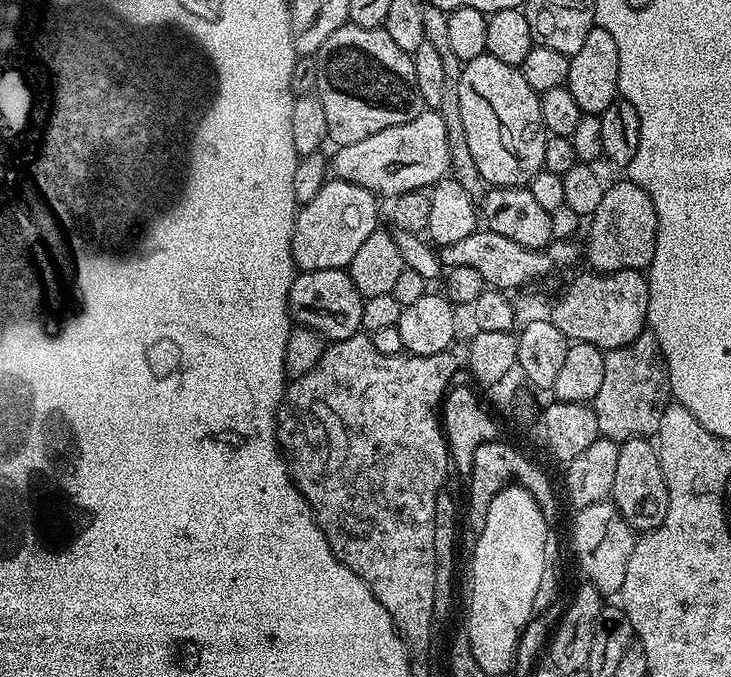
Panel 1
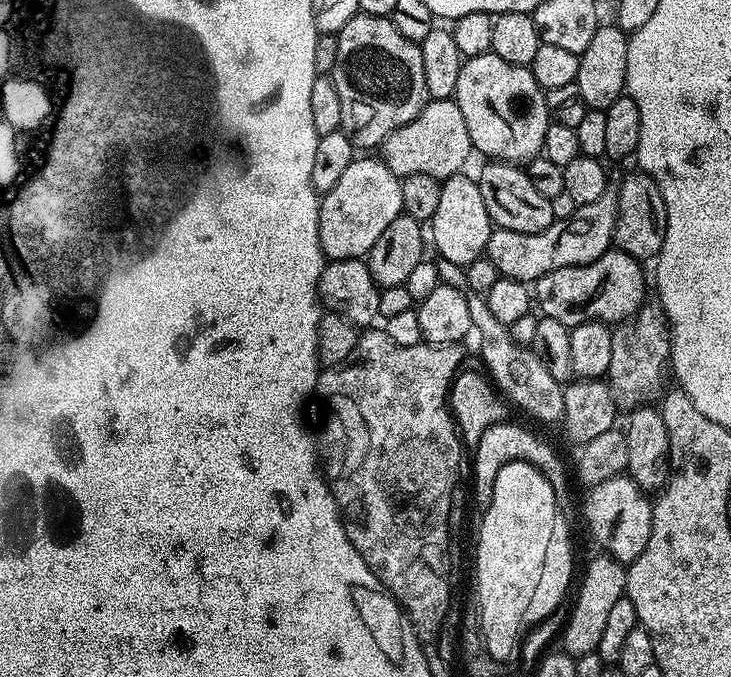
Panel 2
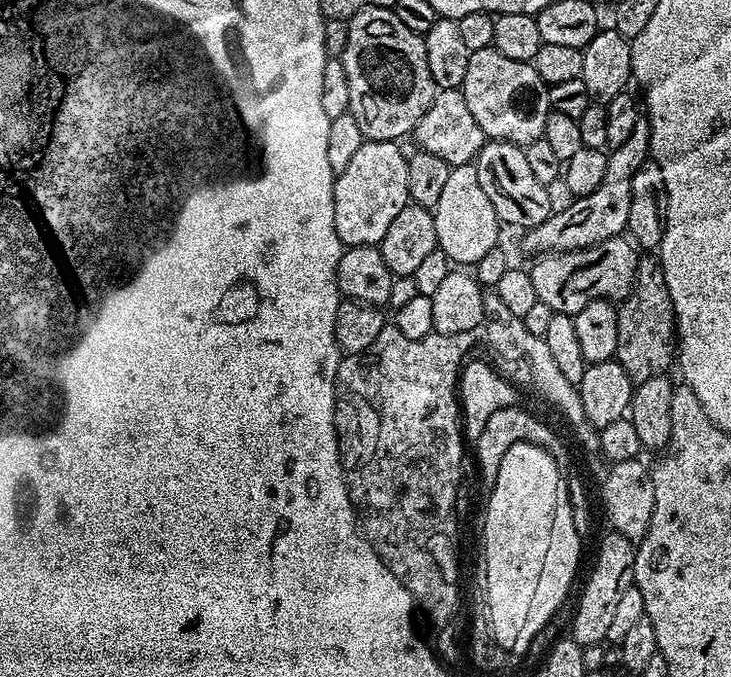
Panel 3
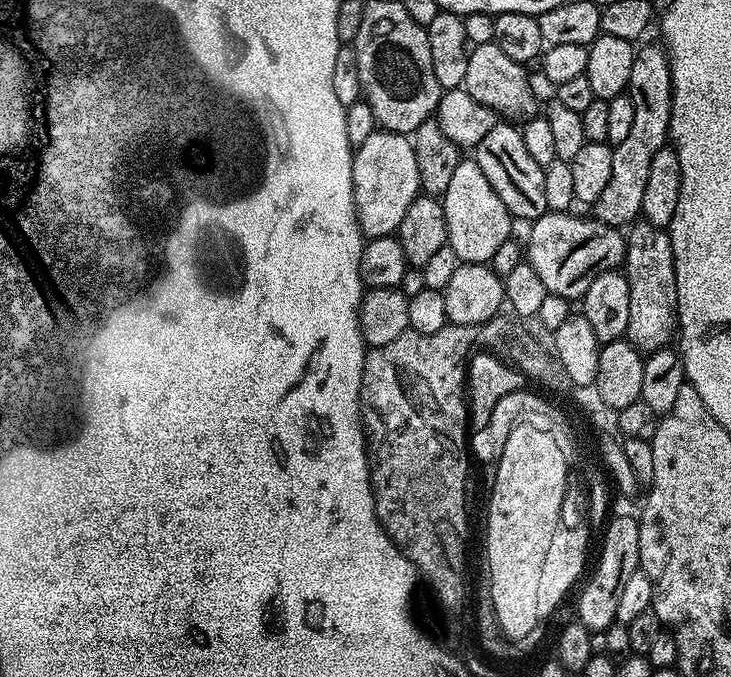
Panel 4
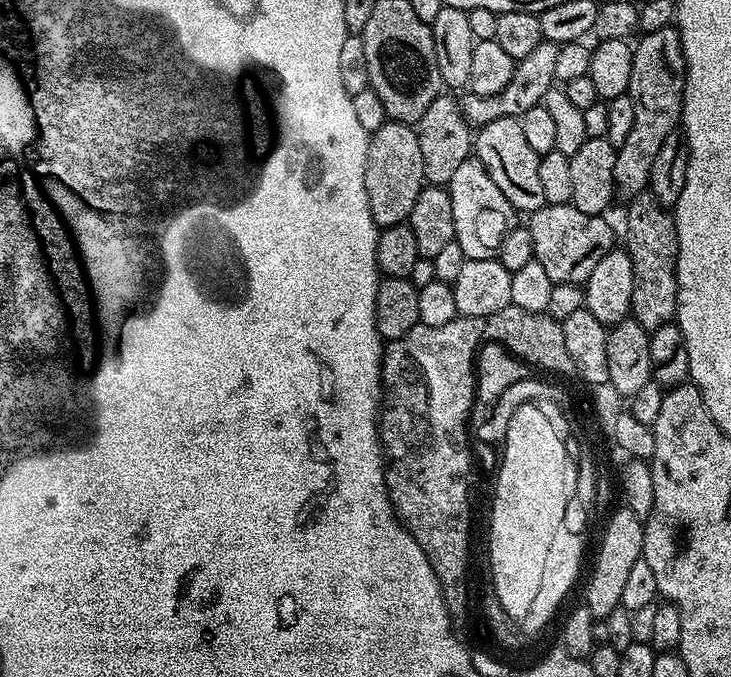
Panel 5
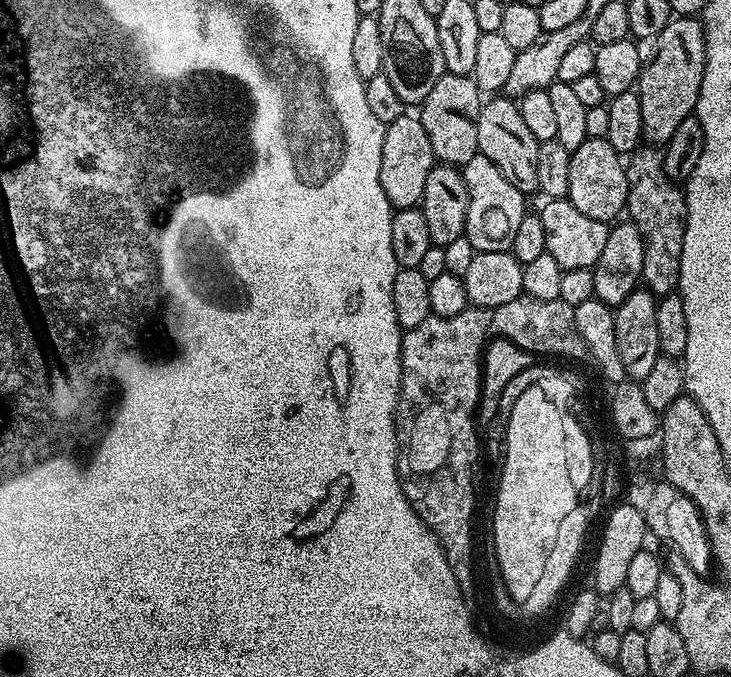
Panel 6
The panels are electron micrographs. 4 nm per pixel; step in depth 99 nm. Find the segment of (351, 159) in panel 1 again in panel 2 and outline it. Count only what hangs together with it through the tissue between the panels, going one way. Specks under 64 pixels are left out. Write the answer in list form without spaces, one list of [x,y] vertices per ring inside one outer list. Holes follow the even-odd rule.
[[[455,99],[431,100],[406,126],[399,127],[387,136],[380,146],[380,156],[395,176],[403,178],[426,174],[445,180],[465,169],[463,166],[473,150],[466,120]]]

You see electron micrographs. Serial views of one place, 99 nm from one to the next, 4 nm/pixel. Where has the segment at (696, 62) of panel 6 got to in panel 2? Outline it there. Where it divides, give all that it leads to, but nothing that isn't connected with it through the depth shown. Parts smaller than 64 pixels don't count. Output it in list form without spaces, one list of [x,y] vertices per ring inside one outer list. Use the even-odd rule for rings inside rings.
[[[606,191],[602,194],[602,198],[598,198],[598,202],[577,205],[575,215],[568,219],[553,221],[551,226],[538,234],[521,234],[518,231],[493,227],[488,239],[486,259],[500,271],[501,276],[527,284],[535,283],[538,278],[553,273],[554,270],[565,269],[566,266],[588,265],[611,249],[613,226],[617,214],[616,200],[617,193],[615,191]]]

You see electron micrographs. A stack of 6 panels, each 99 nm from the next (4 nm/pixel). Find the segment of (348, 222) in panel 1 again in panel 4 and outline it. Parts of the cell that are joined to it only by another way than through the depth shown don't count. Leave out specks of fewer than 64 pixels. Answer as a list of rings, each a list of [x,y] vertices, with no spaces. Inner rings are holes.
[[[377,130],[352,153],[352,202],[356,222],[365,237],[390,236],[399,229],[410,202],[421,195],[418,164],[414,162],[411,139],[402,132]]]

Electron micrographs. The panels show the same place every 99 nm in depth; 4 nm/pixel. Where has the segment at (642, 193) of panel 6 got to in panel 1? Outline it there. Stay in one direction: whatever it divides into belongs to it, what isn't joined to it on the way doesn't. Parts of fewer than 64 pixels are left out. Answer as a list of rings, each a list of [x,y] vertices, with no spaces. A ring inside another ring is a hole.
[[[646,330],[626,346],[607,349],[604,365],[606,370],[602,374],[602,387],[594,401],[601,437],[623,442],[635,436],[648,438],[659,433],[662,414],[672,400],[672,387],[668,363],[664,361],[655,334]]]

